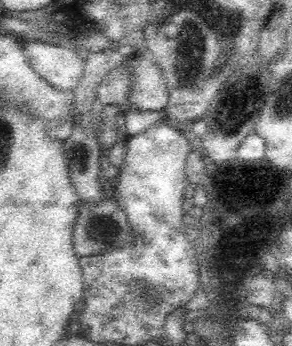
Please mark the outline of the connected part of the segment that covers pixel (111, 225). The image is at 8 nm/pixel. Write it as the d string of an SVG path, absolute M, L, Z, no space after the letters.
M111 198L103 199L101 203L87 203L80 200L79 214L73 232L73 246L75 255L79 258L100 256L103 252L119 248L134 240L133 228L128 222L126 213Z

